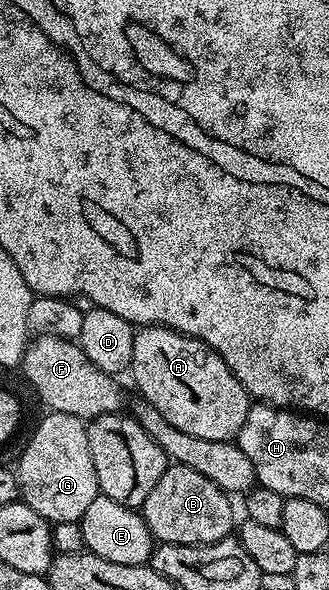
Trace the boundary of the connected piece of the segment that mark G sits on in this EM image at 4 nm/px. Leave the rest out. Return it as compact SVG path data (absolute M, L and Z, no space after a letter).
M47 413L47 418L38 422L34 435L26 442L22 455L16 465L16 485L21 501L26 502L41 518L53 524L55 522L78 522L84 512L88 512L88 504L100 497L96 467L92 465L92 452L88 452L88 432L86 422L71 414Z

